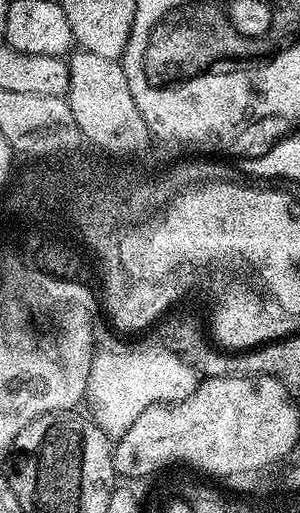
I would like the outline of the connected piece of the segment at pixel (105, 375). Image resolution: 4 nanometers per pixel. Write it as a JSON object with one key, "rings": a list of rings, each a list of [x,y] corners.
{"rings":[[[144,349],[141,353],[100,351],[92,359],[86,405],[92,408],[90,417],[95,425],[109,438],[120,439],[143,418],[149,405],[186,401],[197,384],[197,370],[168,349]]]}

